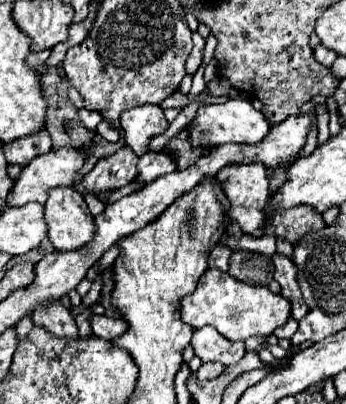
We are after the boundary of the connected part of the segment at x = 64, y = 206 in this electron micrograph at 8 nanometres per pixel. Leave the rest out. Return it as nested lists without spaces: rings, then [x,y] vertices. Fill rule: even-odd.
[[[52,188],[48,192],[46,218],[48,218],[48,238],[58,252],[70,252],[86,246],[96,232],[94,216],[90,214],[84,198],[66,188]]]

